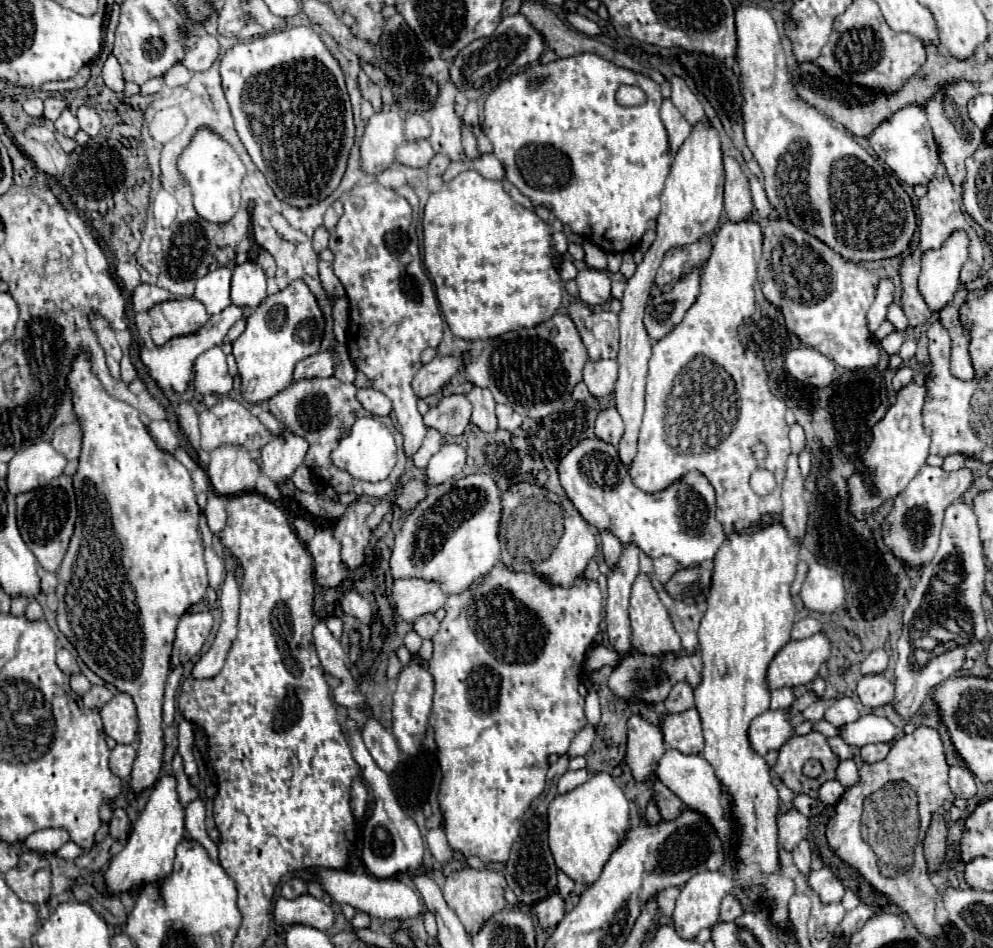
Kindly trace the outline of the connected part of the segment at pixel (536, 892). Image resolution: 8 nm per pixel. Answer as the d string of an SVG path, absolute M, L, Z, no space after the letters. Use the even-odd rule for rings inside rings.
M562 755L554 765L550 765L548 775L546 775L546 787L544 791L534 799L532 807L528 809L528 813L524 815L524 823L520 829L520 835L510 851L510 859L506 861L506 881L508 887L516 893L516 897L524 903L524 905L534 905L542 899L546 899L548 895L556 893L556 865L552 859L552 853L548 849L548 819L546 819L546 809L548 803L556 797L556 783L560 779L560 775L564 775L568 771L568 755Z

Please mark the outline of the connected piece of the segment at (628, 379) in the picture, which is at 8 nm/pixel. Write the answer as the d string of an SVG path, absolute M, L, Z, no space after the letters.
M624 291L622 297L622 311L620 311L620 351L618 351L618 381L616 381L616 409L624 419L626 431L622 435L620 441L620 459L624 465L630 465L634 455L636 455L636 445L638 445L638 429L642 423L642 415L644 415L644 387L646 387L646 375L648 375L648 359L650 359L650 337L644 329L642 317L644 317L644 307L648 303L648 295L644 295L644 299L632 299L632 295L628 295L628 291Z

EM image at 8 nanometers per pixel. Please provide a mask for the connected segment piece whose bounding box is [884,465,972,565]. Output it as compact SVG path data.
M924 465L918 471L918 475L910 481L910 485L896 497L890 517L884 525L884 541L892 549L892 553L898 555L908 565L924 565L932 561L938 549L938 535L942 529L944 511L948 509L948 503L952 503L952 499L958 499L968 489L970 483L972 483L970 469L946 473L940 467Z

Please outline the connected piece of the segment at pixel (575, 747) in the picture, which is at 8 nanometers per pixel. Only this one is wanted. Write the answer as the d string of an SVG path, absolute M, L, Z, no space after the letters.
M586 725L570 743L570 749L568 749L568 755L570 757L578 757L578 755L586 755L588 749L592 747L592 741L594 741L594 729L590 725Z

